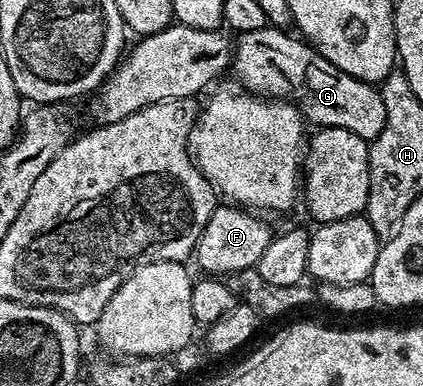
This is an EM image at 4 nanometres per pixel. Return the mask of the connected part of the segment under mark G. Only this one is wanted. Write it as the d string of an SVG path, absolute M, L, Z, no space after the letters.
M269 27L239 34L230 65L233 70L236 68L240 72L238 79L245 90L258 97L283 99L295 105L305 122L312 124L313 121L316 127L342 127L346 131L354 131L354 135L369 143L382 135L382 127L386 127L386 103L382 103L379 88L362 79L354 79L354 75L346 75L346 71L338 71L330 59L322 56L307 41L284 32L288 31L280 27Z

